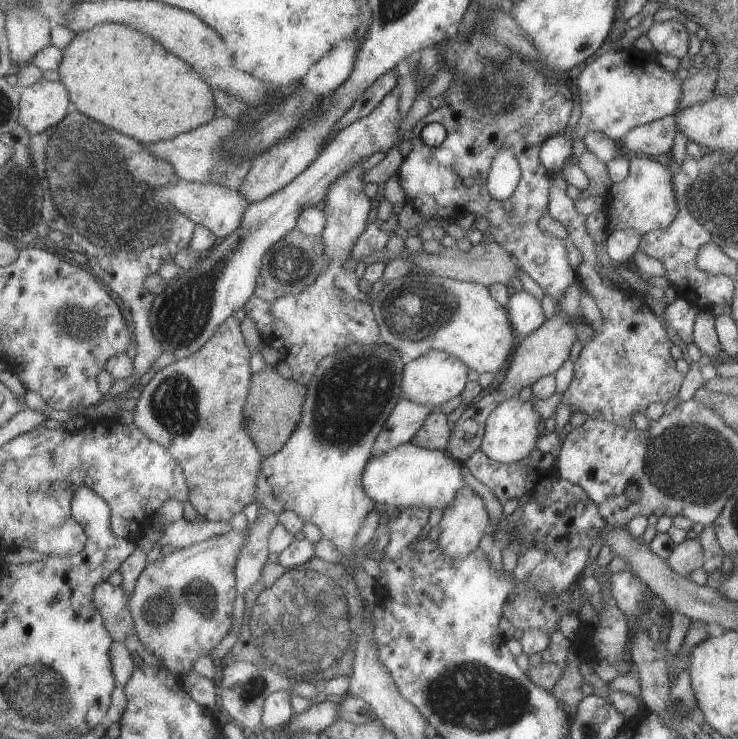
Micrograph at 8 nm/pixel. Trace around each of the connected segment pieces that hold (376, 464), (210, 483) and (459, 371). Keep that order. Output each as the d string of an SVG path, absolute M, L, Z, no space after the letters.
M409 442L392 451L376 454L367 464L365 489L375 502L386 503L390 507L430 507L444 508L467 487L460 472L462 462L452 458L447 451L418 446Z
M230 317L200 352L158 370L138 395L135 423L168 447L181 462L192 488L190 500L199 513L210 521L231 521L252 502L257 503L257 488L266 457L245 424L245 408L254 373L252 349L242 332L242 321Z
M433 350L416 360L408 360L407 369L403 378L404 396L423 405L439 408L442 404L450 402L452 398L462 396L462 392L470 384L470 365L466 364L455 354Z

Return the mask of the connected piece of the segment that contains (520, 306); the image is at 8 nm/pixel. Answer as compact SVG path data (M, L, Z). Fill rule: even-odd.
M528 290L515 293L508 307L514 328L520 338L539 331L548 322L542 300Z

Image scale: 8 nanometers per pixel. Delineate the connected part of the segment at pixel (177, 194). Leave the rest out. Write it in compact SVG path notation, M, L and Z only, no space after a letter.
M187 180L158 190L157 199L164 205L168 203L176 205L180 212L188 215L199 225L204 225L217 233L222 239L232 235L242 226L246 213L253 203L246 195L243 195L241 190L221 184L195 183Z

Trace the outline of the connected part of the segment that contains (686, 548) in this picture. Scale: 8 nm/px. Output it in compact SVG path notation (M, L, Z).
M699 536L674 545L666 562L676 574L687 579L691 578L691 574L696 569L703 569L705 554Z

